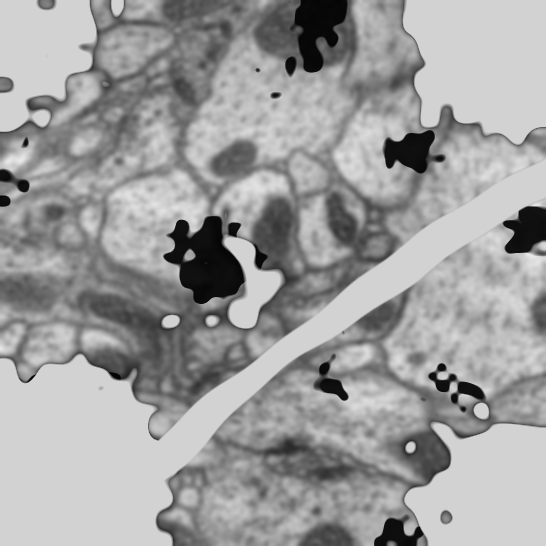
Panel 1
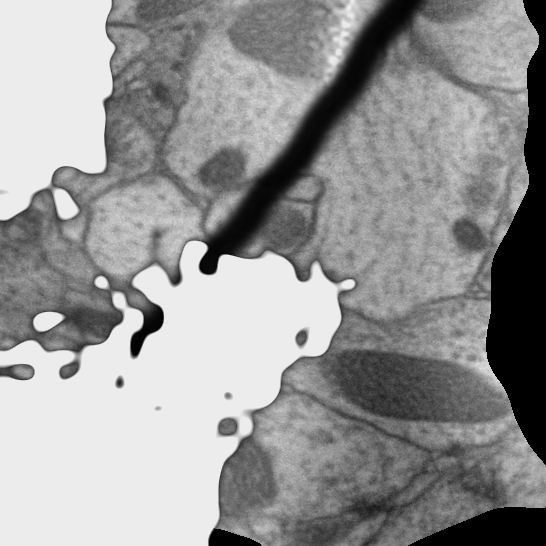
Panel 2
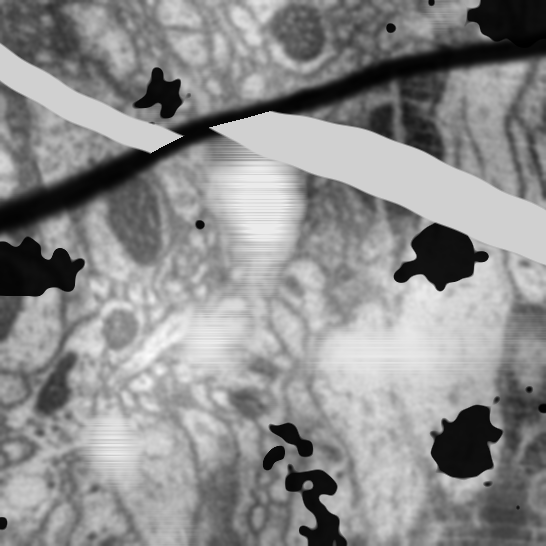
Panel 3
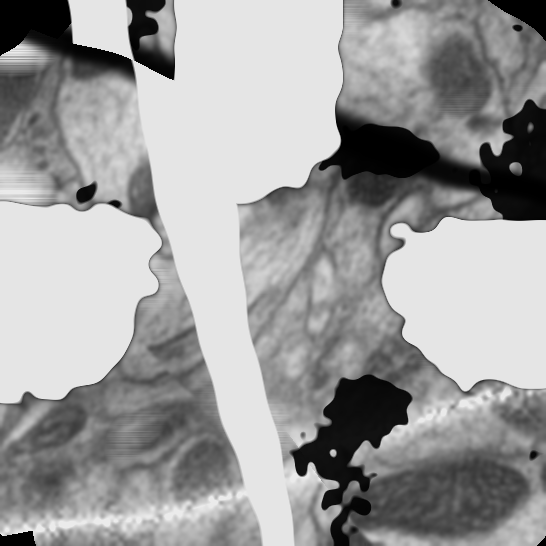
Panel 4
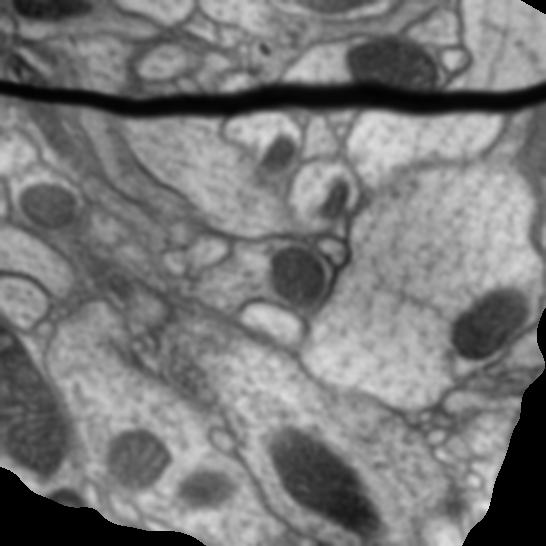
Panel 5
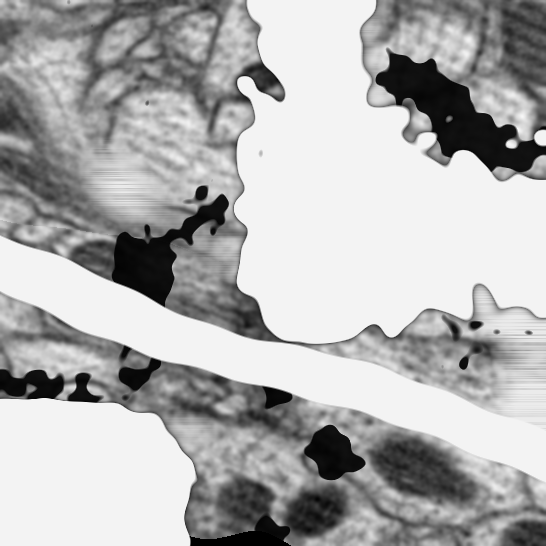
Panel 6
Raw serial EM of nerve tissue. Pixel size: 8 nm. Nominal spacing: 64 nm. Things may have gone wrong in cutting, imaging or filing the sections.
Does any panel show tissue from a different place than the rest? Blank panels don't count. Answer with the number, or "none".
3

